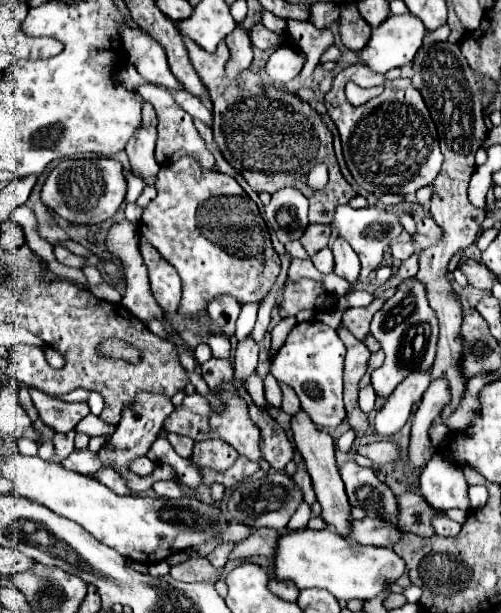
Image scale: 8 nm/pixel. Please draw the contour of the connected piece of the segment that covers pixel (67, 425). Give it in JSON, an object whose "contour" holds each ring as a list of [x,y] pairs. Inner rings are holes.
{"contour":[[[31,388],[29,392],[35,408],[39,410],[43,424],[49,426],[53,432],[69,432],[77,426],[79,420],[83,420],[89,414],[89,406],[85,402],[79,402],[79,404],[63,402],[35,388]]]}

